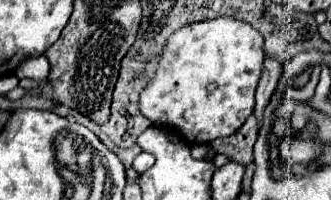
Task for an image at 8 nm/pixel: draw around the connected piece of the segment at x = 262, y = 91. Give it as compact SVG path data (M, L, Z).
M267 55L267 61L265 61L265 69L263 69L263 77L259 81L259 87L257 87L257 95L255 95L255 111L253 115L259 119L259 125L263 121L263 111L273 95L273 91L277 89L279 85L279 79L281 79L281 65L275 61L275 57Z

